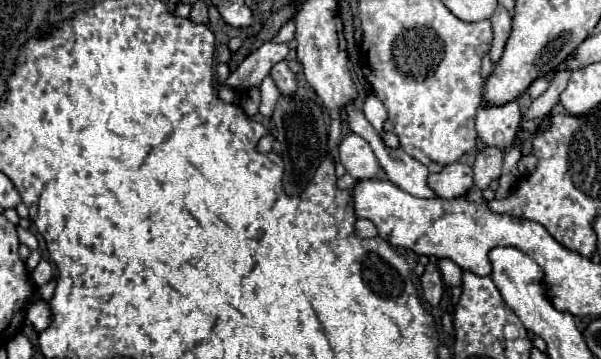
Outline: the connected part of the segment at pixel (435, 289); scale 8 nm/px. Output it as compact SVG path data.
M428 264L424 274L420 276L420 284L422 284L422 299L430 307L437 307L440 304L440 298L444 294L444 284L442 284L442 276L438 272L436 266Z

